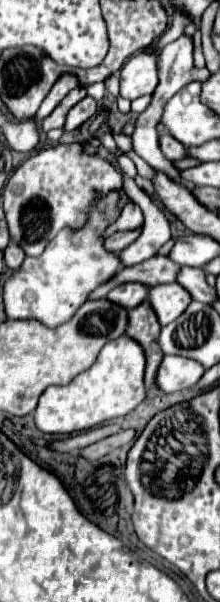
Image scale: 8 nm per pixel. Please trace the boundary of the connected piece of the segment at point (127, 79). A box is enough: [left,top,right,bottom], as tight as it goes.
[120,53,158,99]

